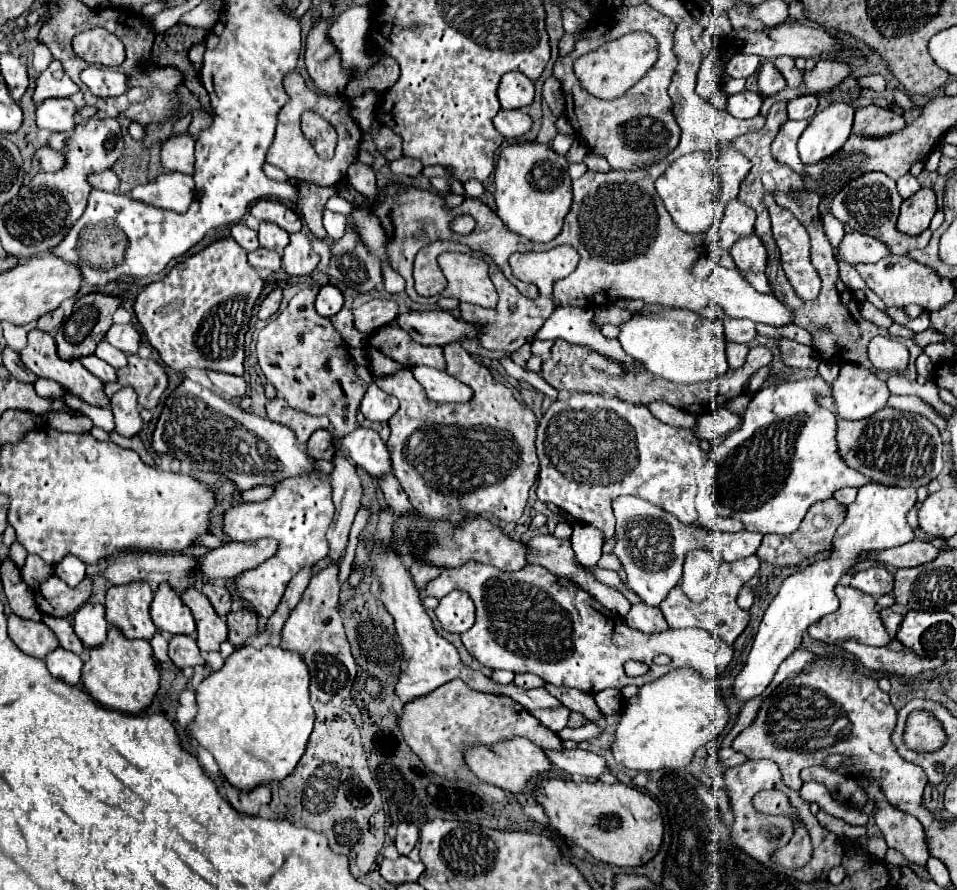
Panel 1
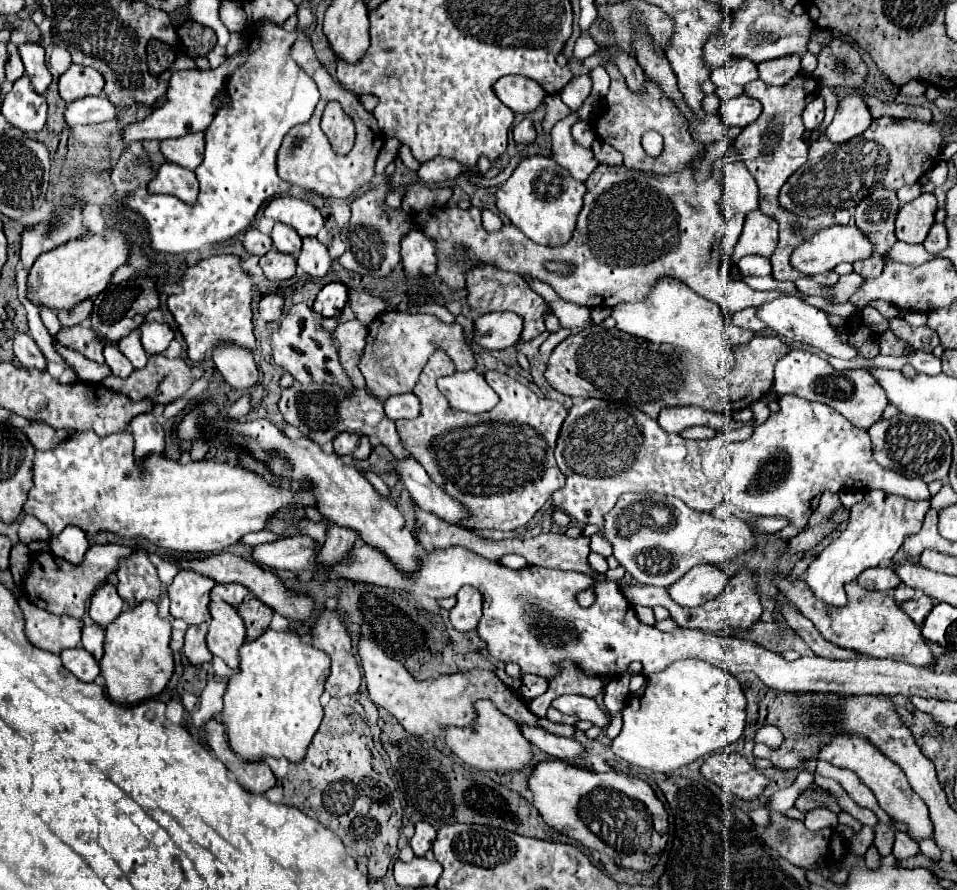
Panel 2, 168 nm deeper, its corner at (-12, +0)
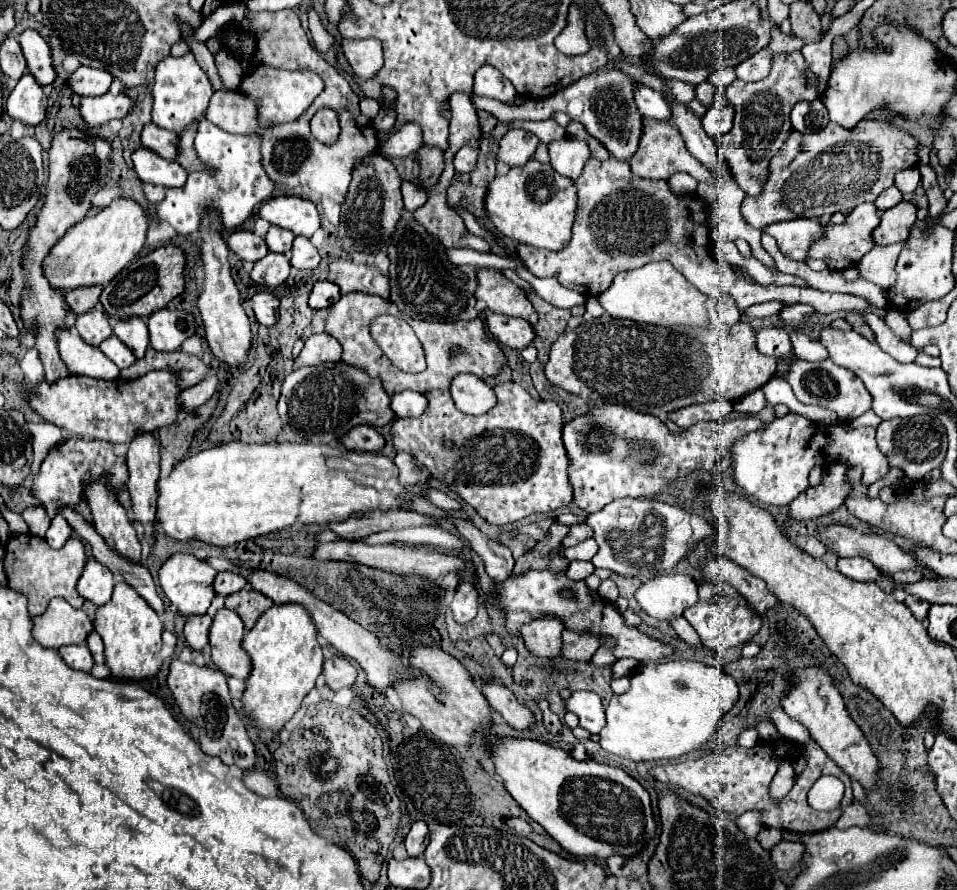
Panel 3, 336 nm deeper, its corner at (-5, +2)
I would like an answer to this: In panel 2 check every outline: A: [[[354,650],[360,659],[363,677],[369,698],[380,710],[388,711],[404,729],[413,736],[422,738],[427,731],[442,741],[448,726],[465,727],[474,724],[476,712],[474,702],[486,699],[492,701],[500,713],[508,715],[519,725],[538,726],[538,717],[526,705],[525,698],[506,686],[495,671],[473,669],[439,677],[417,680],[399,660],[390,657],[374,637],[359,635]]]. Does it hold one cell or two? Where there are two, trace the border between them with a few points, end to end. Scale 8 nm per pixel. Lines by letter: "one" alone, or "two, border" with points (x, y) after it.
A: one

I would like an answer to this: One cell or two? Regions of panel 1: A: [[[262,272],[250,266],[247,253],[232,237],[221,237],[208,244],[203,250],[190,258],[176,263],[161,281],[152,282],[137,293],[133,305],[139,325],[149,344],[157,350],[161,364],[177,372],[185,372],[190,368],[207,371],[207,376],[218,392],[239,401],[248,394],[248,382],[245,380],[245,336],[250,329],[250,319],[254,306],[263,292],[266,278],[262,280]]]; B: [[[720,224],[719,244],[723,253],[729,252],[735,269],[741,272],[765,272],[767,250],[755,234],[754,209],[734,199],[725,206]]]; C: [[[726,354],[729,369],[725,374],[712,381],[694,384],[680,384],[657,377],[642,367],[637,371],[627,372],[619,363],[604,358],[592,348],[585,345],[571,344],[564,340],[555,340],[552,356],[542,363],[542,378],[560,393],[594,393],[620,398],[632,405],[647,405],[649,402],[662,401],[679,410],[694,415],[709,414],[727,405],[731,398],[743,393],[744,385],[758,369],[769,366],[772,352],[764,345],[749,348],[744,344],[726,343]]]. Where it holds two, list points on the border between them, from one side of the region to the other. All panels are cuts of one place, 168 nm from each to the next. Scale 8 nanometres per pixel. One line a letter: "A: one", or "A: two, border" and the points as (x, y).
A: two, border (206, 370), (222, 370), (226, 373), (243, 377)
B: two, border (754, 234), (747, 234), (741, 237), (729, 251)
C: two, border (749, 348), (745, 362), (740, 367), (729, 369)

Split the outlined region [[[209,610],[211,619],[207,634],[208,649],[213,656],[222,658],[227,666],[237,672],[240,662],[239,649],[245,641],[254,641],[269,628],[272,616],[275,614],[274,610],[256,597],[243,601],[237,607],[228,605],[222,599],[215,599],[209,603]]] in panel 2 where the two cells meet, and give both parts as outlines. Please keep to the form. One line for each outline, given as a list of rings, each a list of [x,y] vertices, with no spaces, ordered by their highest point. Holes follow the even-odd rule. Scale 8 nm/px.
[[[256,597],[240,603],[237,606],[237,611],[242,621],[244,621],[246,628],[245,641],[247,642],[252,642],[255,638],[259,638],[269,628],[272,616],[275,614],[270,606]]]
[[[222,599],[209,603],[210,623],[207,645],[213,656],[218,656],[235,672],[239,668],[239,649],[245,644],[246,628],[237,607]]]

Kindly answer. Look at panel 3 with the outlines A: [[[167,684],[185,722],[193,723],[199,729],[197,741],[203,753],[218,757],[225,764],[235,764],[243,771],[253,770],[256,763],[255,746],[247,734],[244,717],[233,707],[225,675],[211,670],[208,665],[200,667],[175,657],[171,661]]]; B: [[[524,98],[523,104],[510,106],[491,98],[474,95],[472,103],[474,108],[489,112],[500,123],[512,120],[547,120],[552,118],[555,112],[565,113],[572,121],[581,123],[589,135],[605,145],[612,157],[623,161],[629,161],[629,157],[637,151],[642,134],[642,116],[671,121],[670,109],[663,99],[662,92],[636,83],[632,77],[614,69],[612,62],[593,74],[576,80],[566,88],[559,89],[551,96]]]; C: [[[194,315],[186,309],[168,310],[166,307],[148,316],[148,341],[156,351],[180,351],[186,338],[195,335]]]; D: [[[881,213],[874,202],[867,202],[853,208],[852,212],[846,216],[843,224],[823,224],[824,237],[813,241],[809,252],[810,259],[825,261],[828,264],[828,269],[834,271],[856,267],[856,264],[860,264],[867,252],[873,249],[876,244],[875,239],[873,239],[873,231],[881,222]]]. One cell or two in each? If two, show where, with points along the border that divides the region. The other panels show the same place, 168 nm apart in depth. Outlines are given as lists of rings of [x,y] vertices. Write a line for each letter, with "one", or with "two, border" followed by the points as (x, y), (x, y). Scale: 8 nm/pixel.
A: one
B: two, border (635, 82), (633, 85), (633, 103), (642, 115)
C: one
D: one

